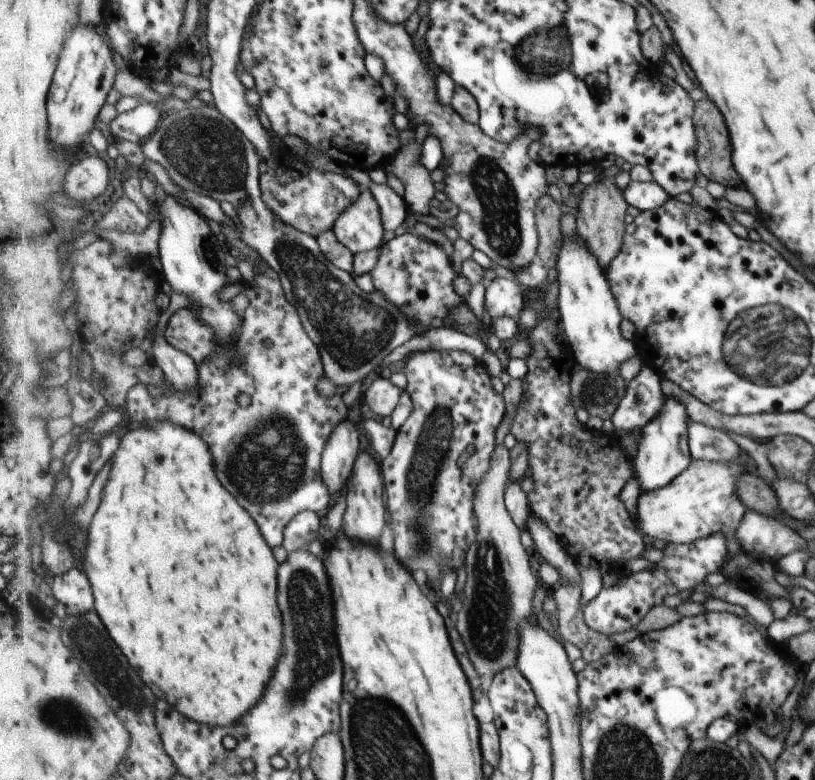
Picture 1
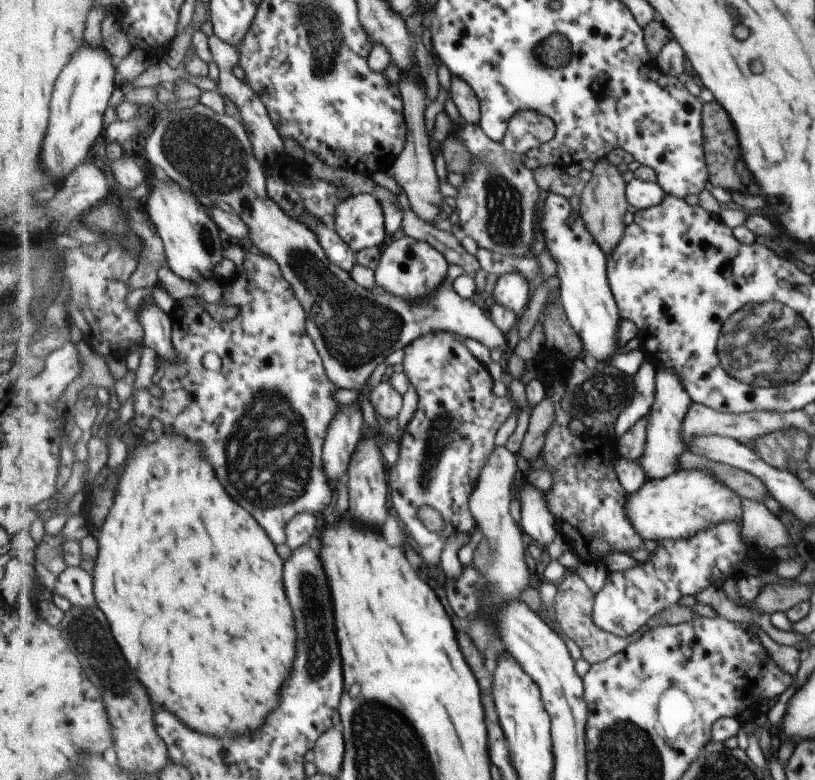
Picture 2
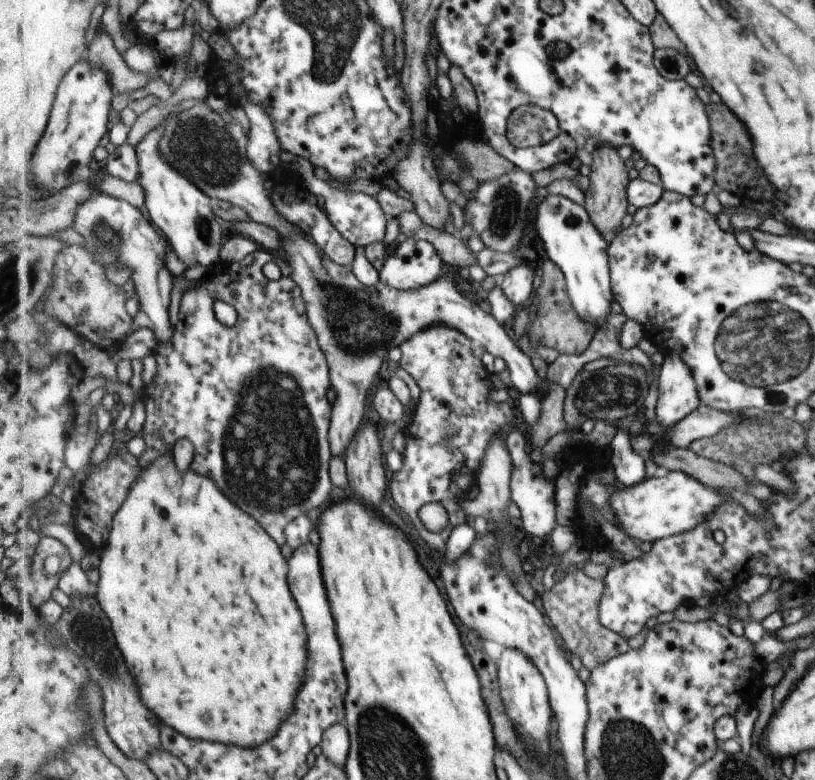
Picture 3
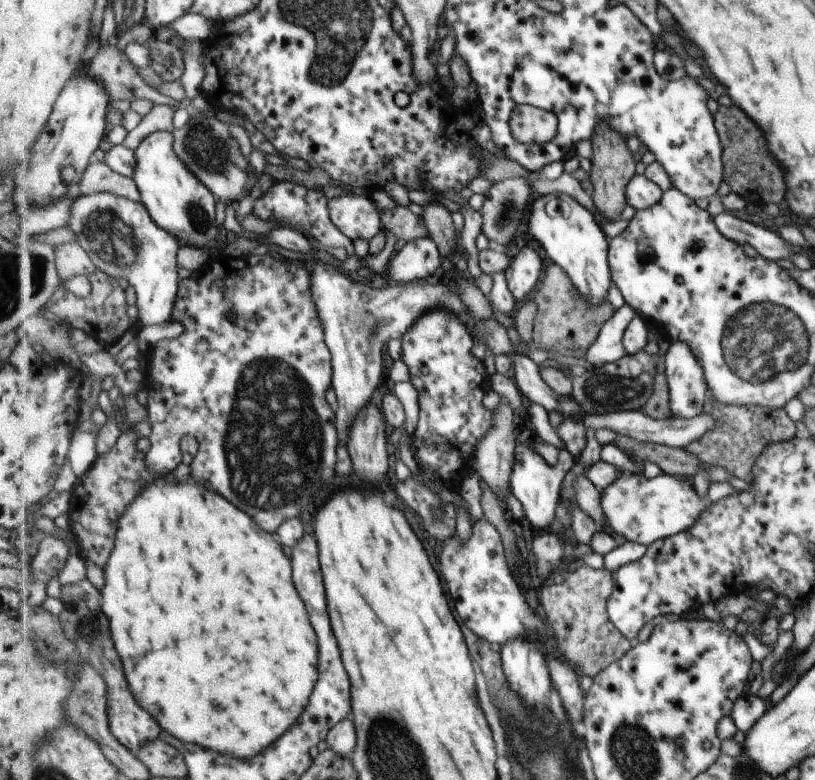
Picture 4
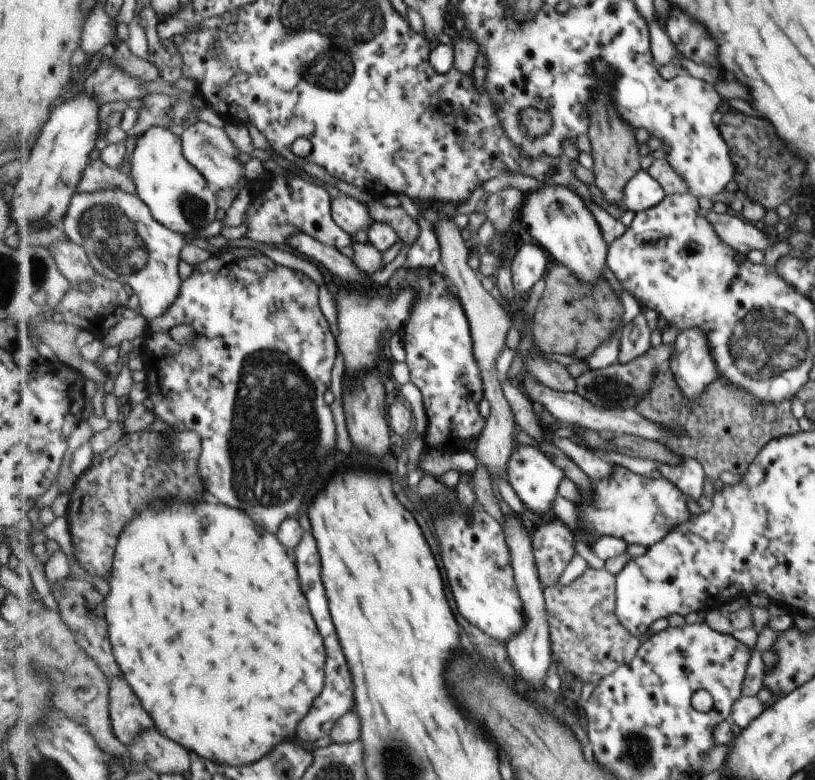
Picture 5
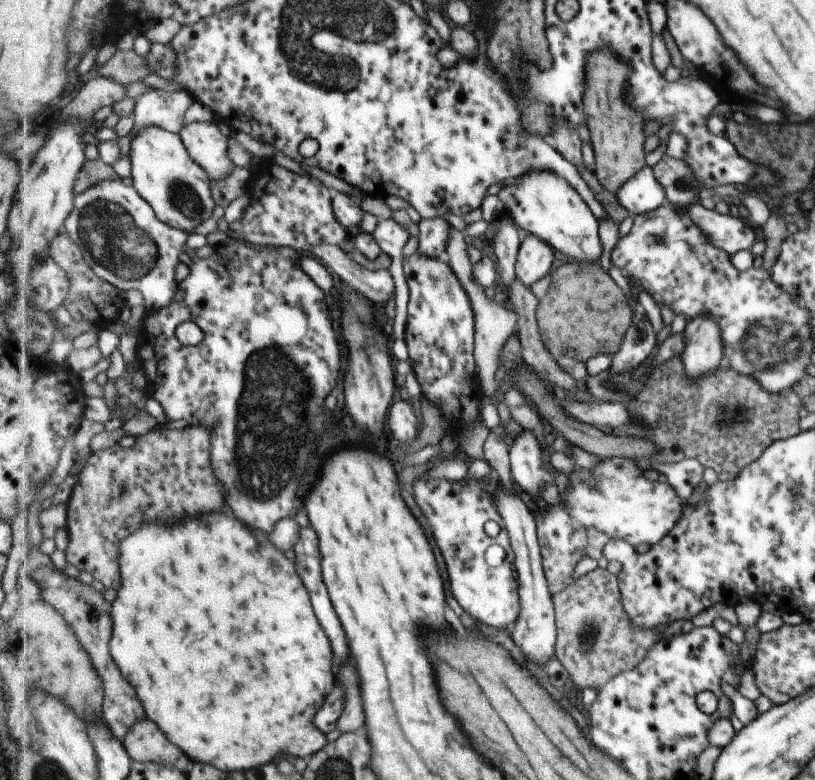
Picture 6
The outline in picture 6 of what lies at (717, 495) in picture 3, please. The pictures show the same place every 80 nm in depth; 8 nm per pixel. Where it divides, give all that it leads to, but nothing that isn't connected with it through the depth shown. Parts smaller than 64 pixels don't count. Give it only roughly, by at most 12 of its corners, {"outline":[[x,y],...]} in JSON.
{"outline":[[636,459],[577,466],[536,516],[553,595],[610,540],[661,542],[683,516]]}

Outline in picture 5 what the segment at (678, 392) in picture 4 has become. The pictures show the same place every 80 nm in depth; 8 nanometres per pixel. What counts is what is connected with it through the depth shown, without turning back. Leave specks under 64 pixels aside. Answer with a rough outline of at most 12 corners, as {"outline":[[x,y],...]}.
{"outline":[[682,330],[670,360],[692,401],[718,376],[706,334]]}

